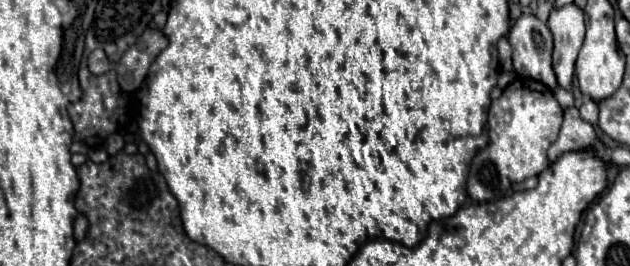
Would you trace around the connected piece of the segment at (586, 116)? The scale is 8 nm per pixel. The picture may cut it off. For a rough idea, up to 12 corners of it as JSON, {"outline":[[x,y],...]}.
{"outline":[[583,98],[581,118],[597,124],[597,102]]}

